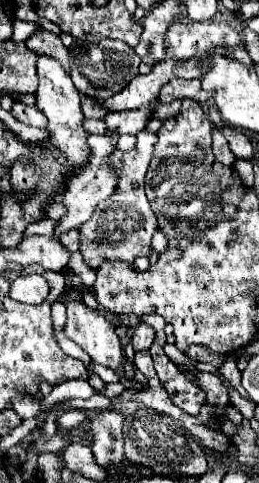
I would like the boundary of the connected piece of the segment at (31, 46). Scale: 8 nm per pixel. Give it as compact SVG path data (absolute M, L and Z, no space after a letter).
M40 28L40 30L36 30L24 44L26 44L28 50L32 50L32 52L36 52L36 54L46 54L46 56L58 60L66 72L70 70L70 66L68 66L68 64L70 64L70 52L68 52L68 48L62 44L60 36L48 32L48 30L44 30L44 28Z

